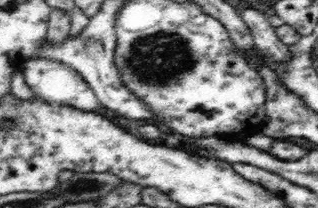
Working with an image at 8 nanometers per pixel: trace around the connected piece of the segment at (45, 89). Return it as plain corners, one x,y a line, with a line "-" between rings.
33,57
21,65
21,71
25,82
33,91
35,97
52,104
63,104
83,111
95,111
103,105
99,105
99,98
89,87
89,84
83,79
75,69
70,65
43,58

